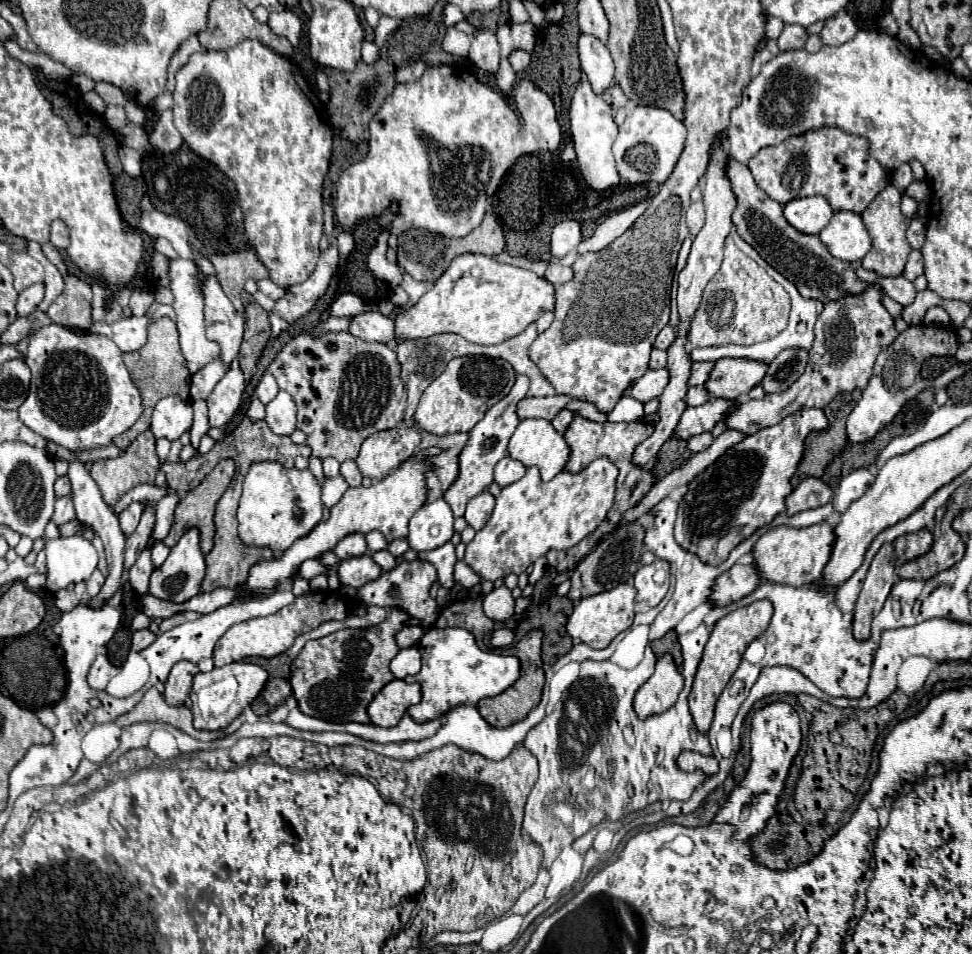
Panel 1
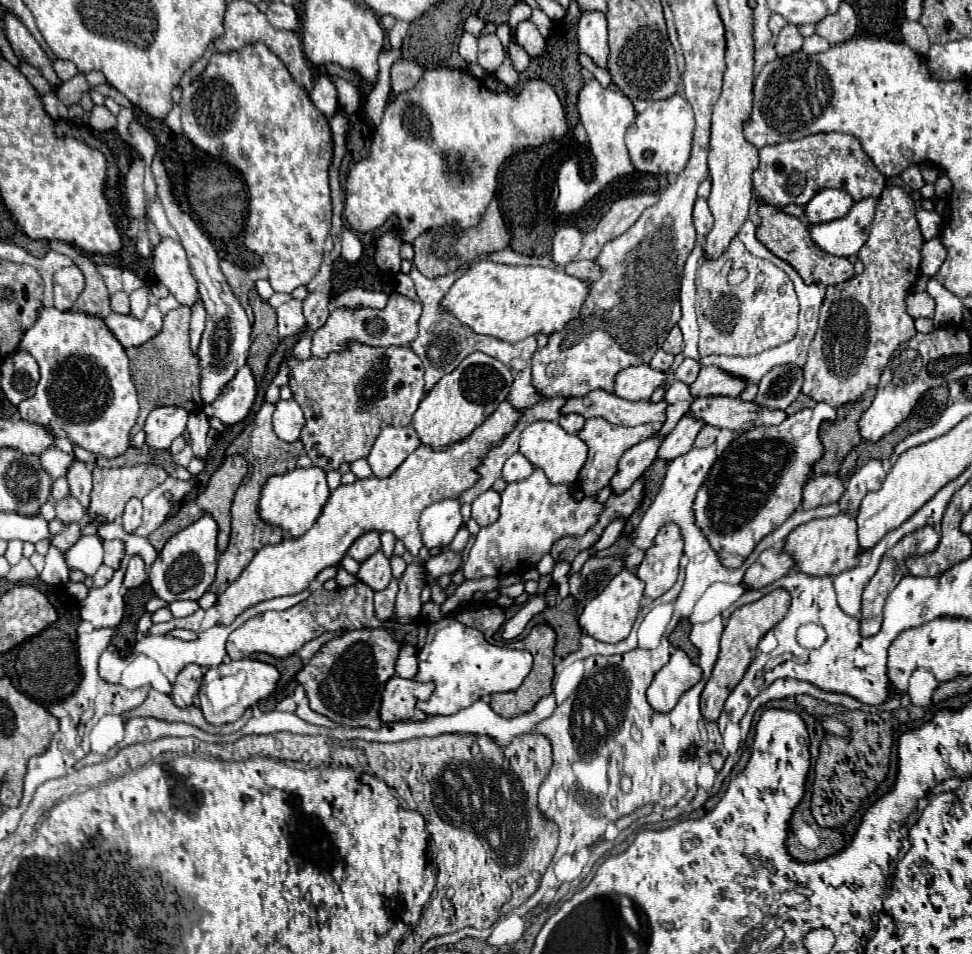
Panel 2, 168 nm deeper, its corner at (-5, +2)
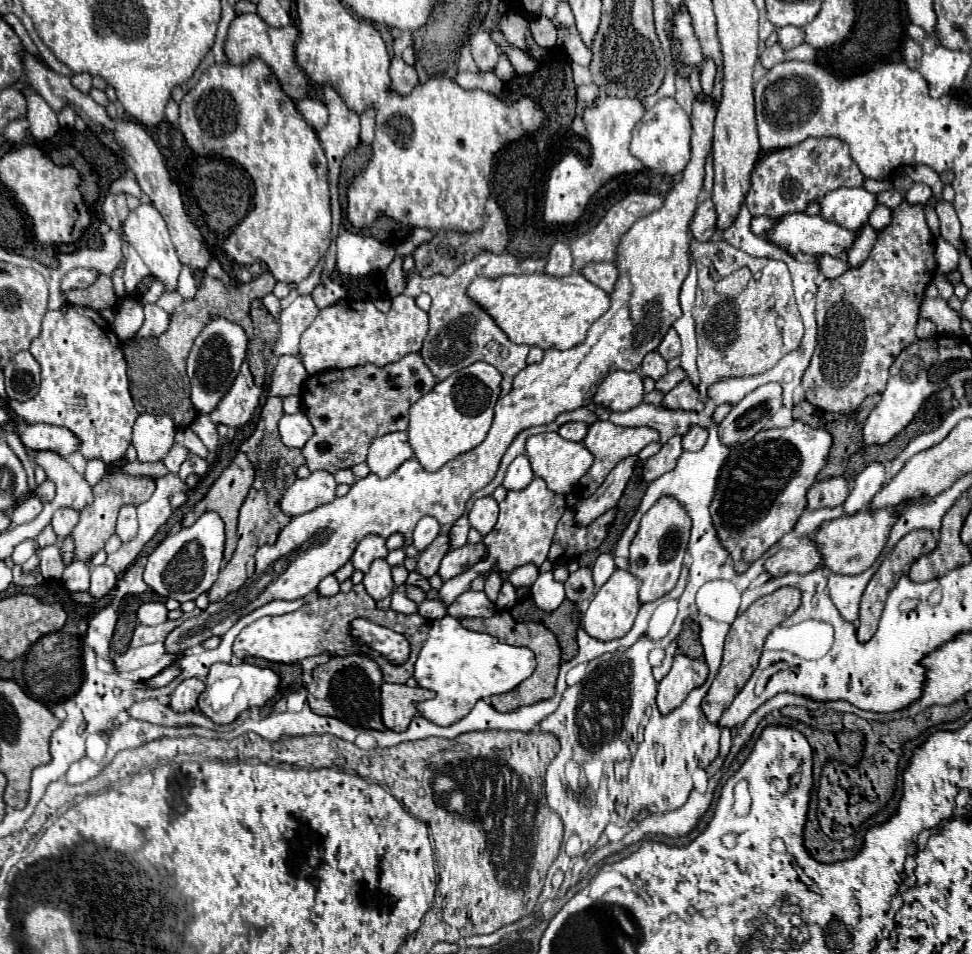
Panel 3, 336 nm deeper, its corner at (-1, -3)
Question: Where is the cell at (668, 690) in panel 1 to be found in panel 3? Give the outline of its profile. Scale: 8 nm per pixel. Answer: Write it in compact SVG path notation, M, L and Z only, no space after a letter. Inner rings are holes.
M678 652L674 656L674 664L670 672L658 684L656 704L660 712L668 714L674 708L678 708L694 688L706 682L706 678L708 678L708 668L704 660L694 660Z

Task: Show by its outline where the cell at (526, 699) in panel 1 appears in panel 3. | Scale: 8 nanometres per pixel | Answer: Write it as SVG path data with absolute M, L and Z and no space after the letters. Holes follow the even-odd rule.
M498 610L494 616L490 618L464 618L462 626L468 630L476 630L476 632L486 632L492 634L496 638L500 638L506 644L514 644L514 646L523 646L530 648L536 654L536 670L532 672L530 678L526 678L522 684L518 684L514 690L506 692L506 694L498 694L490 698L490 704L498 710L498 712L510 712L516 710L520 706L528 706L528 704L536 704L540 700L552 698L556 692L556 678L558 678L558 670L560 670L560 646L556 636L538 622L516 622L508 610Z

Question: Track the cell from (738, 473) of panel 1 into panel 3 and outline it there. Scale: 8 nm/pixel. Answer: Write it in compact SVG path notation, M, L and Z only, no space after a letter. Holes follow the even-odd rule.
M796 420L788 428L760 430L748 442L732 448L718 480L718 490L710 506L710 514L722 546L730 552L736 572L746 572L754 560L758 560L770 546L774 546L784 534L788 534L806 508L806 492L816 482L816 474L826 466L832 436L824 428L810 428Z

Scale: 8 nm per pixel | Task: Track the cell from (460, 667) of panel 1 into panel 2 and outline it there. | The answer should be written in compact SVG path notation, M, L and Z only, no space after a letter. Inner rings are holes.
M442 617L428 627L426 643L418 653L416 675L416 679L432 681L436 689L428 701L418 703L416 707L426 715L452 715L464 707L470 707L484 695L518 689L530 669L532 655L528 651L490 645L478 629L466 627L454 617Z

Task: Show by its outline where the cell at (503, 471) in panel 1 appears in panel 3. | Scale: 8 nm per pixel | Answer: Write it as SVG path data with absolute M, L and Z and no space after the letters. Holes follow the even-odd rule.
M518 456L510 466L508 466L508 472L504 476L504 488L506 490L522 490L526 488L530 482L534 480L534 472L532 472L532 466L528 462L526 456Z

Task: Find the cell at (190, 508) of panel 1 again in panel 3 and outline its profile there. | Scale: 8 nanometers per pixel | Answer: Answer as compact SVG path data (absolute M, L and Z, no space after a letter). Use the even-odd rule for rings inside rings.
M238 452L232 464L220 474L220 478L212 484L208 494L194 506L194 514L204 512L218 512L226 524L226 550L224 562L228 562L236 550L236 524L238 524L238 510L248 496L250 484L254 482L254 466L244 452Z

